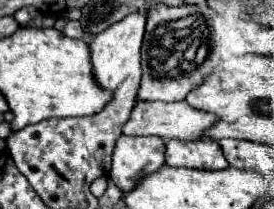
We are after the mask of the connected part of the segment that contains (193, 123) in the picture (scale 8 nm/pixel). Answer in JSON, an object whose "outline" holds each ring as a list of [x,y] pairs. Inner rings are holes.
{"outline":[[[137,102],[131,120],[123,126],[123,134],[127,136],[159,136],[163,140],[183,140],[193,142],[205,136],[209,128],[217,124],[217,116],[191,108],[187,102]]]}

